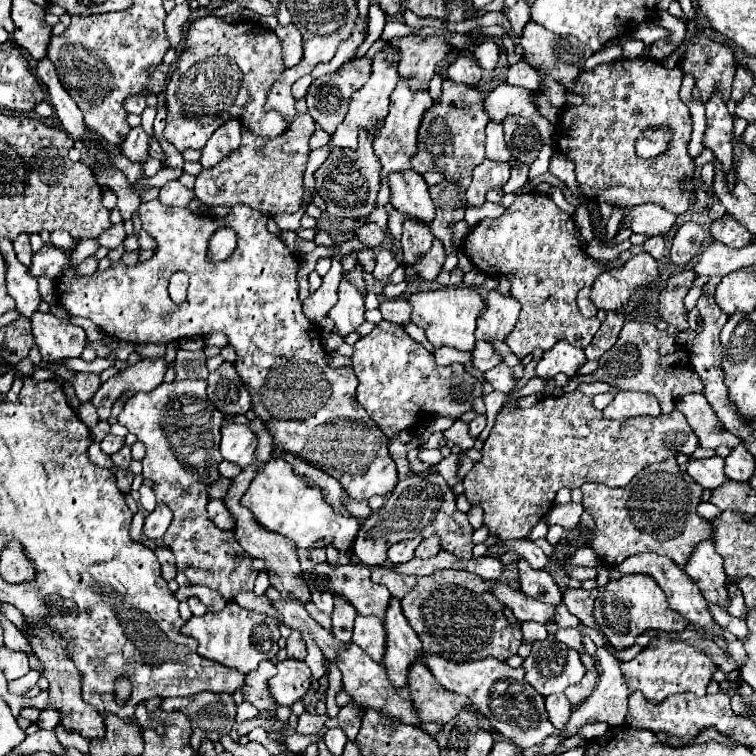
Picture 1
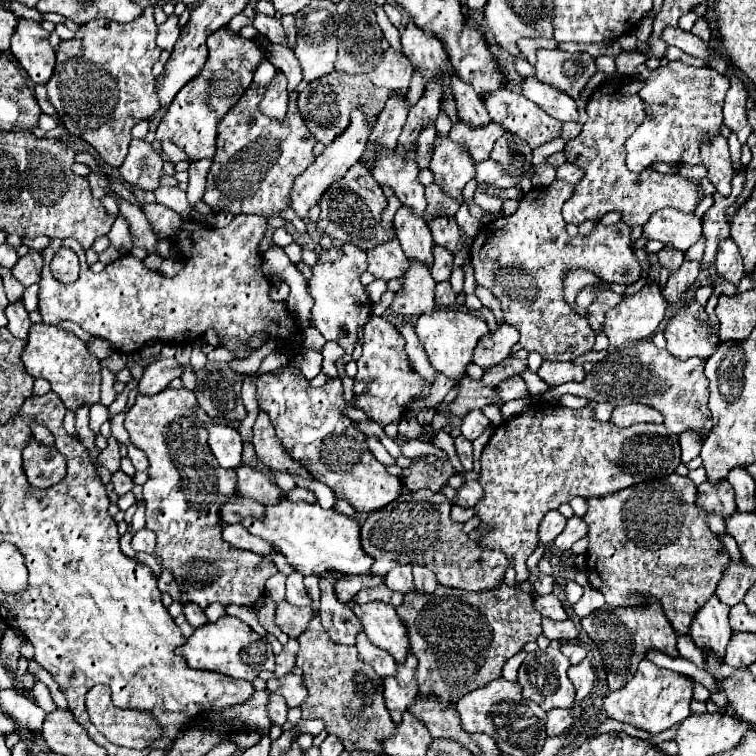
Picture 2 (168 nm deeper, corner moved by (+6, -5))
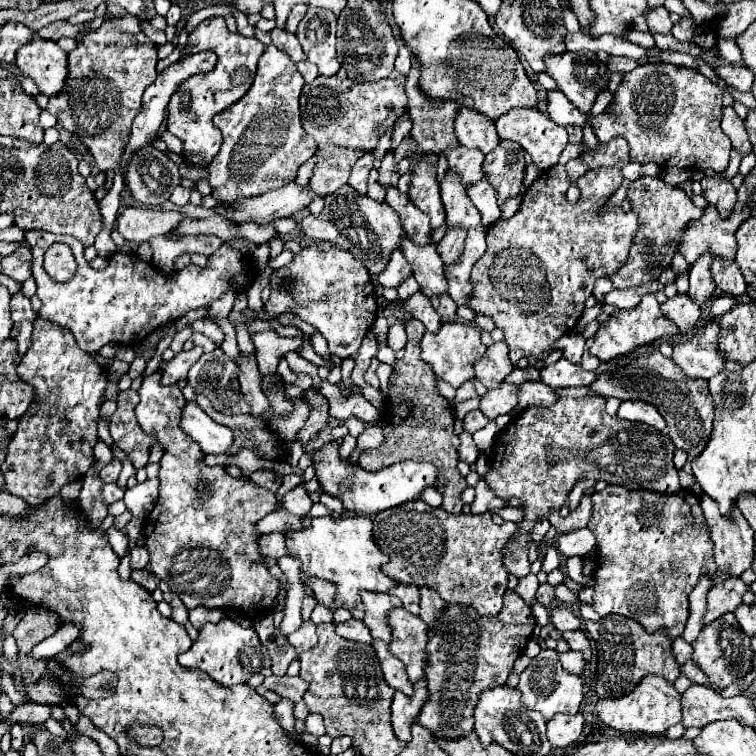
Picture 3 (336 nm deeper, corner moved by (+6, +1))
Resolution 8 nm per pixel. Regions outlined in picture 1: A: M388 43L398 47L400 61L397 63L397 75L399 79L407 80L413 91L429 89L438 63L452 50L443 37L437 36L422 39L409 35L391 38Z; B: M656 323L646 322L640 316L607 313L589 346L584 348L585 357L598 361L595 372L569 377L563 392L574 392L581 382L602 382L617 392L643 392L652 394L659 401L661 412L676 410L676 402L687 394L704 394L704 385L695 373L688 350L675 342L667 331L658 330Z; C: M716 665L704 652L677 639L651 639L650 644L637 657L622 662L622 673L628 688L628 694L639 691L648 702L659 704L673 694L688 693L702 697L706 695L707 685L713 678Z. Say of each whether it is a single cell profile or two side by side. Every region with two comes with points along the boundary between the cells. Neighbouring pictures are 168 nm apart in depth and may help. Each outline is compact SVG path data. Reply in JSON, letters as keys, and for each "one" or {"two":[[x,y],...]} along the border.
{"A":"one","B":{"two":[[626,318],[617,339],[597,360]]},"C":"one"}

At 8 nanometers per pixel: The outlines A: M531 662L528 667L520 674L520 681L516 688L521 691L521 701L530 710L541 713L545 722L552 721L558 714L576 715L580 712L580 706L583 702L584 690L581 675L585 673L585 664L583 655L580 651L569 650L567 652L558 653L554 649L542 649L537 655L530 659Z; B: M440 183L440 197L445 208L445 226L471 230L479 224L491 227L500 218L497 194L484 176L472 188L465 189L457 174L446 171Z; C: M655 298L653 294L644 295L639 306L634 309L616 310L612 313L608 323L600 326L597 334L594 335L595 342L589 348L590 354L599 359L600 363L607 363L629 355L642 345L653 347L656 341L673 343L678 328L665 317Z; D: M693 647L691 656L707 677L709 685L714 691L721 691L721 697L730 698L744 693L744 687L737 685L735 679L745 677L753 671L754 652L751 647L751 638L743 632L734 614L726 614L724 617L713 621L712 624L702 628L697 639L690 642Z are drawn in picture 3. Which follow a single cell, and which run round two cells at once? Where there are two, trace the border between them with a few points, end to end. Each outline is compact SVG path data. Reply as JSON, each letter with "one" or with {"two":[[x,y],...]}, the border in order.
{"A":{"two":[[558,653],[557,659],[560,666],[580,676]]},"B":{"two":[[467,189],[465,194],[477,209],[480,215],[480,223]]},"C":"one","D":"one"}

